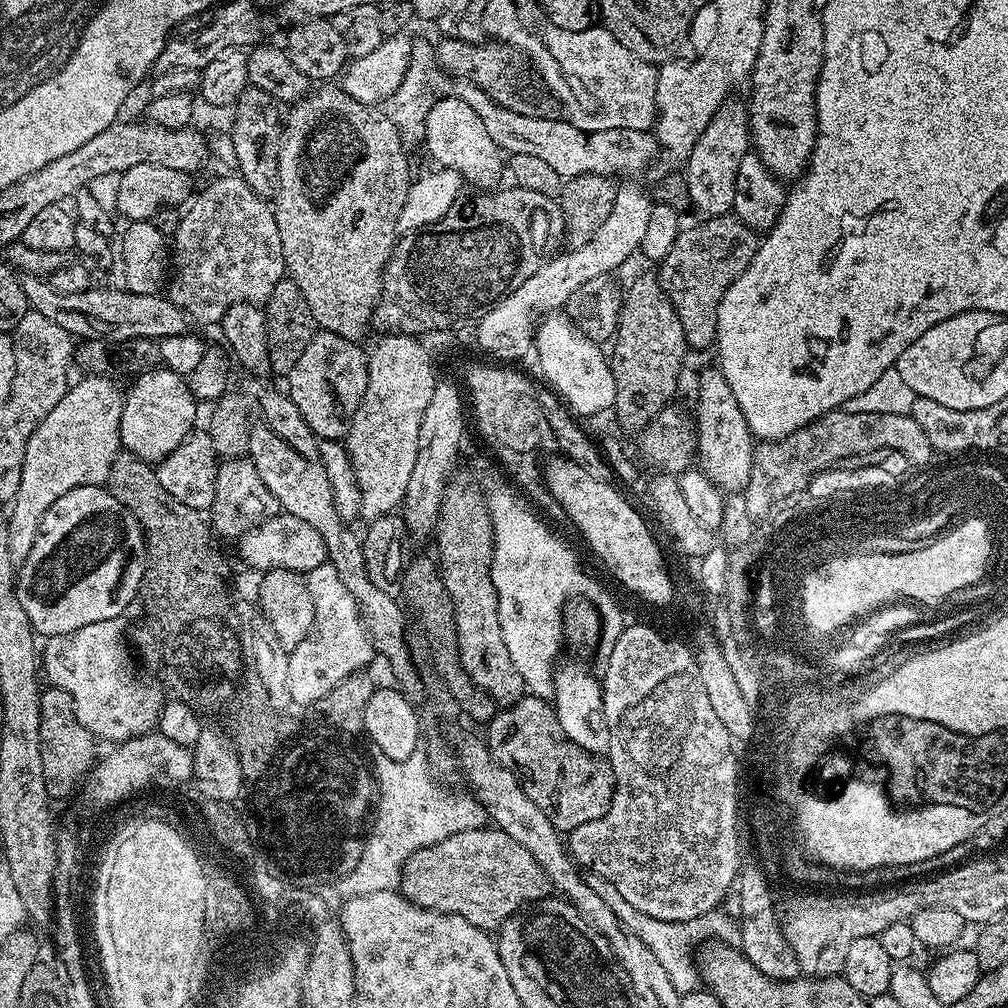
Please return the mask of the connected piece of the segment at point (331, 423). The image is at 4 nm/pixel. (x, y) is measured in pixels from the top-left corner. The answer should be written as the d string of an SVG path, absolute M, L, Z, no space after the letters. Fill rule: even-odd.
M317 331L306 350L302 350L302 358L286 373L288 397L298 406L313 436L320 440L343 441L362 402L362 394L366 394L368 358L360 347L359 343L333 332Z

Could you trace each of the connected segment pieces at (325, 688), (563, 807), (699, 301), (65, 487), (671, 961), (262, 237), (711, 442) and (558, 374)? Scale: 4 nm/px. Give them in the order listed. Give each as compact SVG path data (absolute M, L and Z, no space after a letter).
M325 562L306 573L306 579L310 598L314 598L314 622L306 638L295 644L288 656L295 698L303 706L312 706L330 694L338 682L367 669L364 667L374 657L374 649L360 620L354 594L350 594L342 578L338 578L338 570Z
M526 694L518 703L501 707L496 717L488 721L486 731L486 743L492 757L506 770L515 773L522 790L526 790L526 798L531 798L562 834L571 834L578 826L594 822L594 818L602 818L602 814L608 812L612 795L616 793L616 775L612 773L612 765L603 755L582 750L578 742L570 742L570 738L566 738L566 730L562 730L558 722L555 707L545 697Z
M735 214L709 216L693 228L685 227L674 238L670 254L659 261L658 279L666 298L682 322L684 343L689 349L713 347L716 339L716 307L722 294L738 274L746 270L756 253L758 233L746 226Z
M88 374L80 379L84 380L77 384L75 381L58 406L54 406L54 410L42 418L26 444L22 482L15 500L11 501L12 512L8 516L10 558L17 566L24 563L26 554L30 554L30 546L34 546L34 538L46 510L50 510L50 506L54 506L62 494L78 486L103 485L114 458L122 450L122 388L115 384L115 379L104 374Z
M592 868L583 869L580 877L582 882L586 882L586 886L590 886L590 890L594 890L594 894L598 894L598 898L602 898L602 902L606 902L606 906L610 906L610 910L614 910L614 914L618 914L618 918L622 918L622 922L626 922L630 930L634 930L634 934L638 934L638 938L642 938L642 942L646 942L646 946L650 946L650 950L654 950L658 962L662 962L662 967L666 969L670 982L674 982L674 990L682 994L697 991L702 979L694 953L709 939L707 936L712 932L711 919L708 916L699 916L693 920L650 918L650 914L642 914L642 910L626 902L626 898L622 898L622 893L615 888L614 882L606 882L606 878L602 878L602 874Z
M224 174L205 186L200 197L180 218L180 225L170 244L170 279L166 284L168 299L184 312L189 321L219 325L226 310L235 304L267 305L278 282L285 279L282 238L278 238L275 211L258 194L254 194L238 174Z
M719 367L704 368L700 372L700 389L696 392L695 455L698 467L710 482L728 494L743 493L750 482L750 466L754 451L754 437L748 429L738 400L720 372Z
M564 314L545 315L534 332L534 356L540 359L540 372L548 379L547 387L580 418L596 416L603 408L611 409L616 403L609 357L595 342Z

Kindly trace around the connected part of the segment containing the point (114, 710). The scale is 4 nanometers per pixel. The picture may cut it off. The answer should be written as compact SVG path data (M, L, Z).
M123 619L94 622L90 626L82 626L82 630L74 630L70 634L47 637L42 648L42 672L49 676L51 687L66 690L74 702L74 710L78 714L78 722L86 726L93 736L101 741L121 742L132 737L151 733L157 727L160 709L165 703L163 696L152 684L143 684L136 677L136 664L132 661L132 652L128 649L128 640L124 637Z

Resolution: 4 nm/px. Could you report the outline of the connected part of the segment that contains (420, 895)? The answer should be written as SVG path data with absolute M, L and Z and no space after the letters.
M485 826L450 834L450 838L415 852L404 863L399 891L418 908L458 914L474 926L496 930L514 913L527 908L529 904L536 903L537 900L545 899L553 891L553 887L546 870L534 860L534 854L530 854L526 846L514 842L514 838L510 838L510 834L506 834L501 828Z

